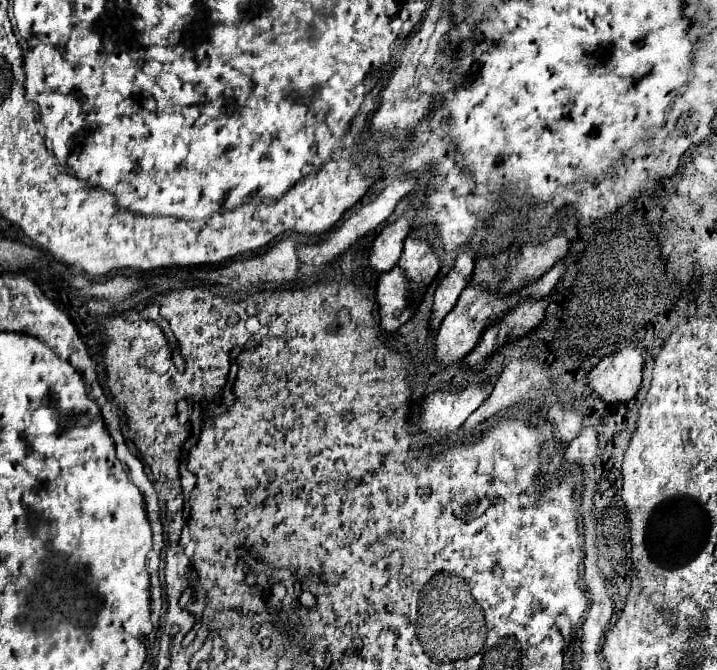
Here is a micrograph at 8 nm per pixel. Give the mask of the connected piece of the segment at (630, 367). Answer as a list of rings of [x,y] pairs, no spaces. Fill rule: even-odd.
[[[625,346],[595,366],[589,374],[589,386],[607,402],[625,402],[637,394],[641,370],[643,350],[639,346]]]

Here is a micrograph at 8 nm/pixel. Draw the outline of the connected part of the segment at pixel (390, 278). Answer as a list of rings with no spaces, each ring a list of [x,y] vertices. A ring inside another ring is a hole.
[[[399,266],[381,274],[377,286],[377,302],[379,302],[381,326],[385,330],[397,330],[413,316],[415,308],[405,306],[409,292],[411,292],[409,280],[405,278],[405,272]]]

